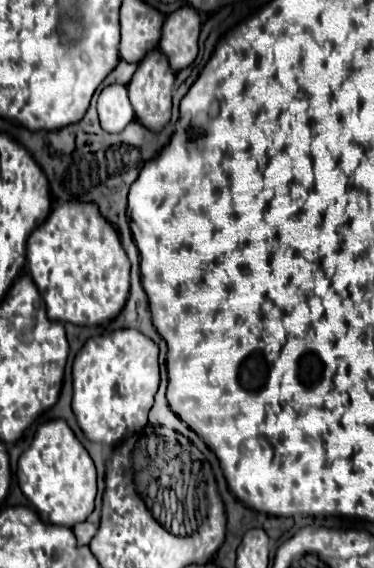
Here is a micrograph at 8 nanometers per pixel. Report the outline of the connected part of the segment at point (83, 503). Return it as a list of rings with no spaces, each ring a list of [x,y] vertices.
[[[62,419],[48,421],[38,427],[30,447],[20,455],[16,475],[22,493],[46,523],[74,527],[76,523],[86,521],[94,511],[96,467],[84,445]]]

